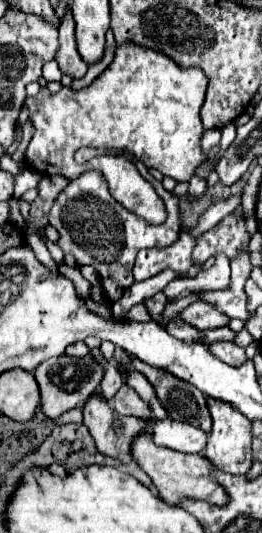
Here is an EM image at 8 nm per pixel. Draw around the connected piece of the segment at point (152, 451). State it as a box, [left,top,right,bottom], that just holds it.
[132,432,226,504]

